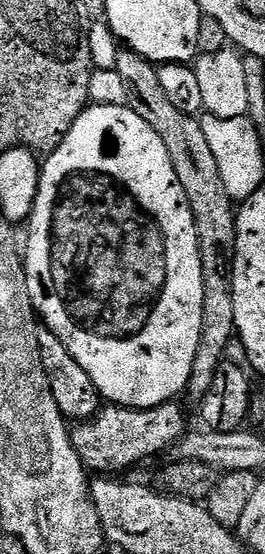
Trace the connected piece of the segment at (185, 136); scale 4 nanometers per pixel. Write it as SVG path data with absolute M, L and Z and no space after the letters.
M127 48L117 49L116 71L128 89L128 106L158 136L162 136L162 144L166 144L166 152L170 152L170 160L174 164L174 172L178 172L178 184L186 192L186 200L190 204L190 212L194 212L194 224L198 228L198 248L202 256L202 276L204 277L204 299L202 300L202 336L200 347L194 356L194 368L188 381L187 397L192 397L196 404L203 402L210 392L210 384L214 384L214 376L225 361L224 353L228 345L237 337L234 320L234 292L232 291L232 273L236 259L236 212L232 197L226 192L226 184L222 184L222 176L218 173L218 160L214 160L214 151L206 141L206 132L202 132L200 118L178 112L174 104L166 97L162 84L158 80L158 69L153 63L138 56Z

